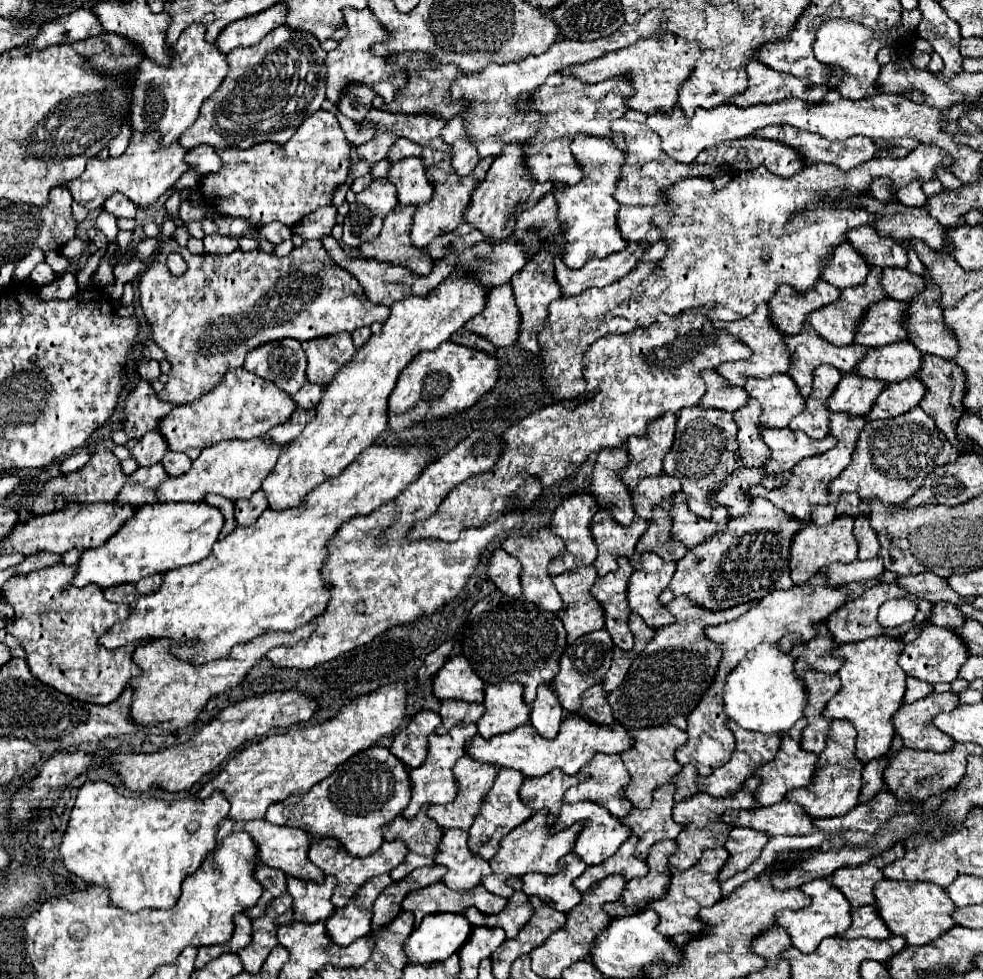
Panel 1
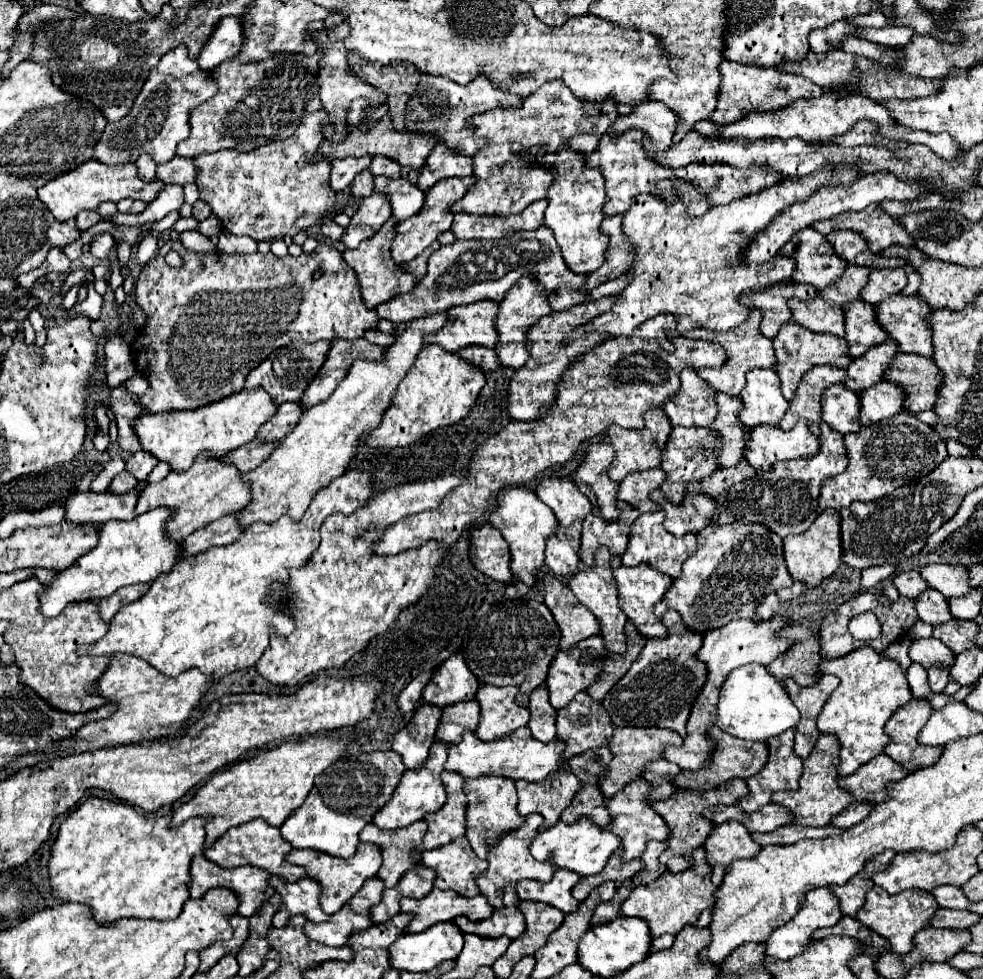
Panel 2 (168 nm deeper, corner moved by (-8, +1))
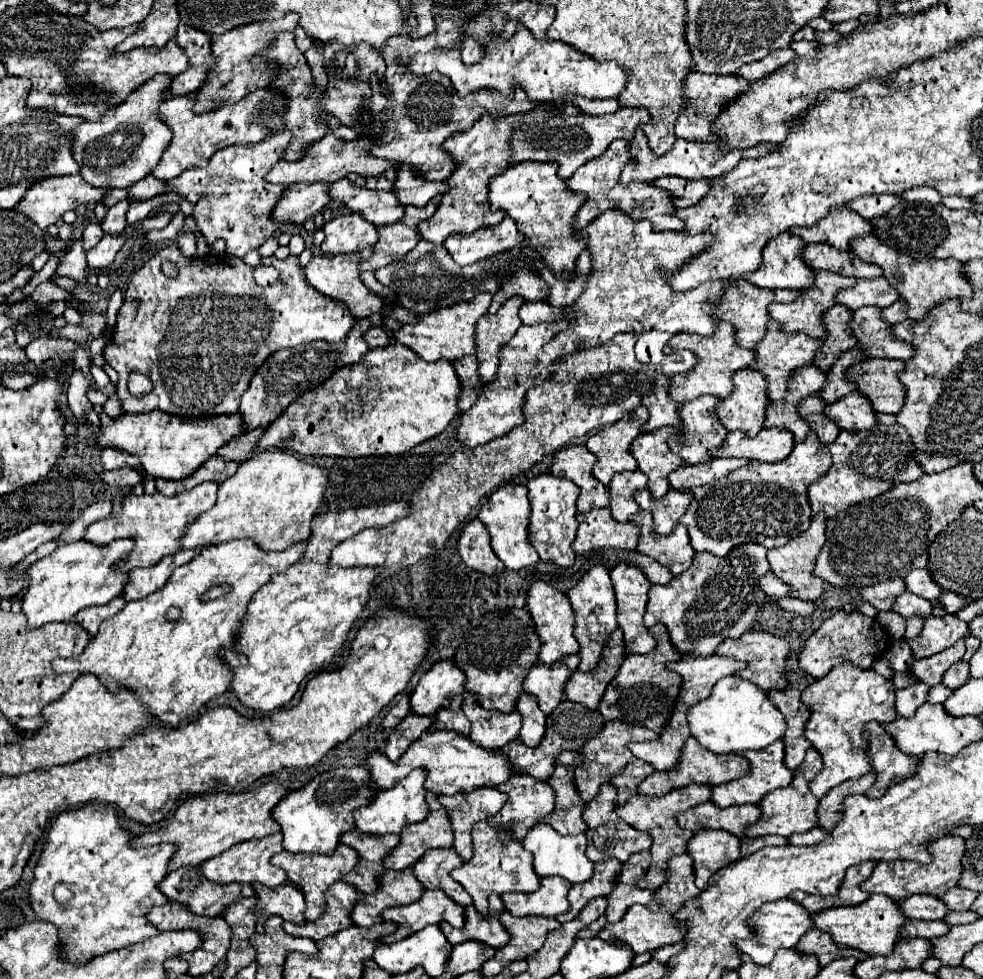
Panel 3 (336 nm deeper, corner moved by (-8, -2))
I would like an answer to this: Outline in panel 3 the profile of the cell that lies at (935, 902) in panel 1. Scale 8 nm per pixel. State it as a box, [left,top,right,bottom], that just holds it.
[813,895,907,955]

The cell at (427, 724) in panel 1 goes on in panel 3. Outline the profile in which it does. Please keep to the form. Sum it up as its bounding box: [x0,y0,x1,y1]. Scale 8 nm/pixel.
[385,713,435,761]

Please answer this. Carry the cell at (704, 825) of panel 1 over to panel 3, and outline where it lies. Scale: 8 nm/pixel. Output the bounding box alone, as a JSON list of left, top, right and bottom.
[617,785,711,889]

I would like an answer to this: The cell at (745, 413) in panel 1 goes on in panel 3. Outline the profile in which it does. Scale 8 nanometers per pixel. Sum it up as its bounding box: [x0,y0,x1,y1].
[669,395,729,465]

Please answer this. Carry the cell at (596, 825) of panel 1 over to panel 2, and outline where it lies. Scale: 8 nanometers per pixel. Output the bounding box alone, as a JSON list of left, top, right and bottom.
[531,818,621,876]

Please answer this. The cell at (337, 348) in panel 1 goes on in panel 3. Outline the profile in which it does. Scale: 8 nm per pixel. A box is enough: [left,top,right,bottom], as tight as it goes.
[259,343,461,457]

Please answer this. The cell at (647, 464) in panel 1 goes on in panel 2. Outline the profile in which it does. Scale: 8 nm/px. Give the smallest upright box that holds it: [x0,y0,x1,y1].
[607,408,671,482]

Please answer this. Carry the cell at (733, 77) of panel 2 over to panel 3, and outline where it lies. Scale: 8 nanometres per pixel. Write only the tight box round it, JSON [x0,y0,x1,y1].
[675,73,751,141]

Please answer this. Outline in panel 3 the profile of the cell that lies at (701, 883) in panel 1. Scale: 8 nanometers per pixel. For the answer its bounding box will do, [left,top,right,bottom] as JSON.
[599,853,701,953]

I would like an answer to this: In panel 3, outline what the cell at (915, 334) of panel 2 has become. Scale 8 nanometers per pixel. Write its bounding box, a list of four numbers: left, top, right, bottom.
[851,307,913,359]

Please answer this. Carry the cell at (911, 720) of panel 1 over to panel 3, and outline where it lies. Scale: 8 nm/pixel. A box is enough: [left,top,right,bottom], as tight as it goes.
[867,721,921,797]

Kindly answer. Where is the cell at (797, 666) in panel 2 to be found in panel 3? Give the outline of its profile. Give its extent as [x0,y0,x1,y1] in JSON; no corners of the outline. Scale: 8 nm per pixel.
[715,631,789,691]

